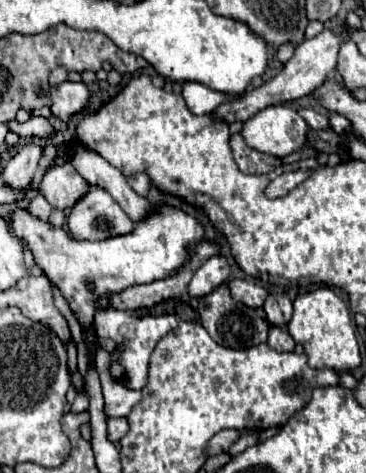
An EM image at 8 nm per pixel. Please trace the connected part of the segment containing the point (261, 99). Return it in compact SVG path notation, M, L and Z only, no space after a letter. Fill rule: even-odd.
M322 30L316 38L304 40L302 44L296 46L294 56L284 64L284 70L274 78L264 82L262 86L254 88L252 92L248 90L242 98L234 98L234 102L224 102L222 106L218 106L218 110L212 112L212 116L216 120L222 120L226 124L232 122L244 122L250 116L254 116L256 112L264 110L266 106L274 106L274 104L282 104L282 102L290 102L296 98L302 98L306 94L312 94L326 78L328 74L336 68L336 60L338 60L338 48L340 48L340 36L334 30Z

